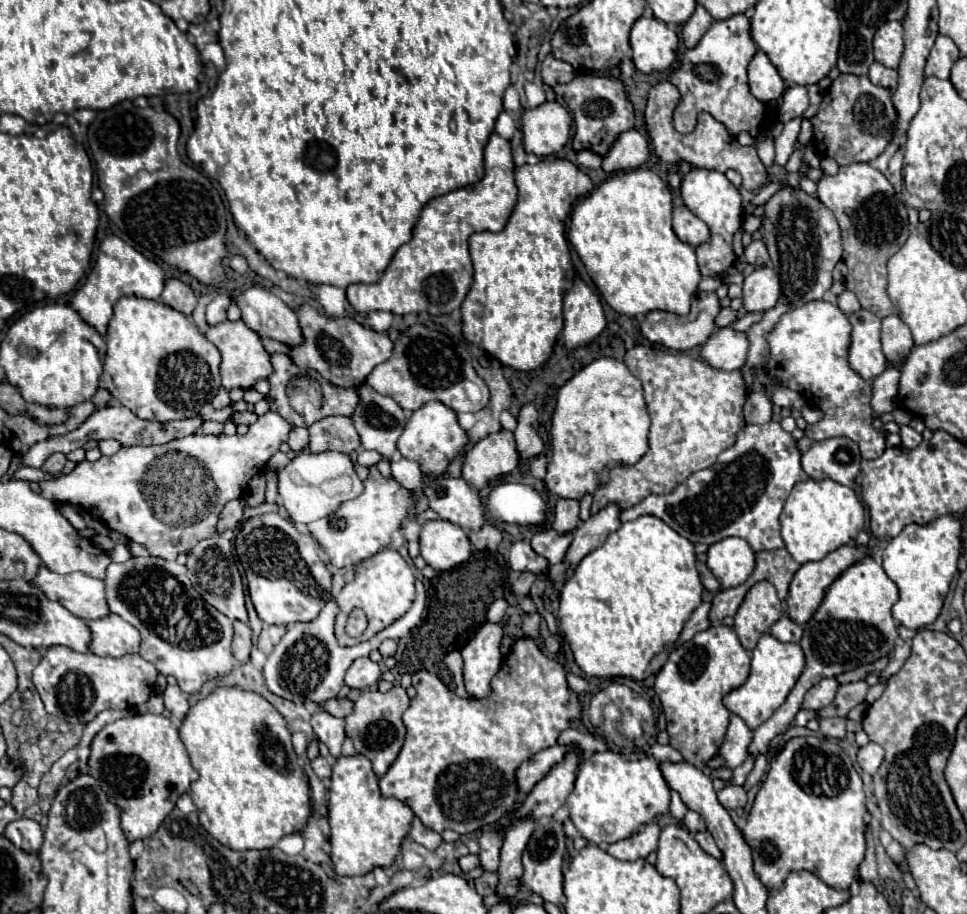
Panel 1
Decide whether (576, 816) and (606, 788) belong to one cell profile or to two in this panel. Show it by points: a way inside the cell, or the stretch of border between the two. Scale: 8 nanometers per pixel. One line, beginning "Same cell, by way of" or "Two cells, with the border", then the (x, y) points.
Same cell, by way of (577, 810), (590, 793), (598, 790)

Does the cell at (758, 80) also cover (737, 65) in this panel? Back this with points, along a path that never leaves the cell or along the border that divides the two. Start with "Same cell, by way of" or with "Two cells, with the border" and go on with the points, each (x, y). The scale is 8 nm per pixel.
Two cells, with the border (758, 50), (758, 53), (753, 57), (748, 66), (748, 84), (751, 95), (769, 106)

